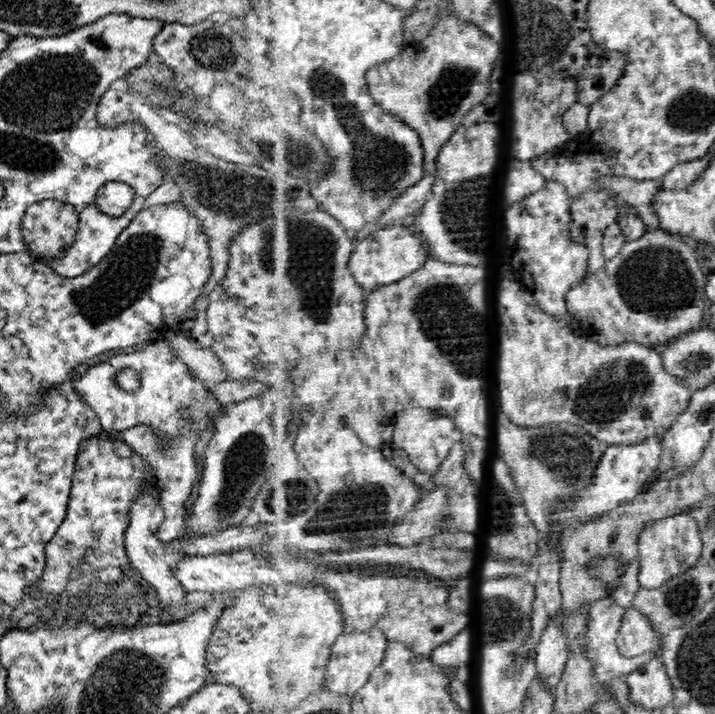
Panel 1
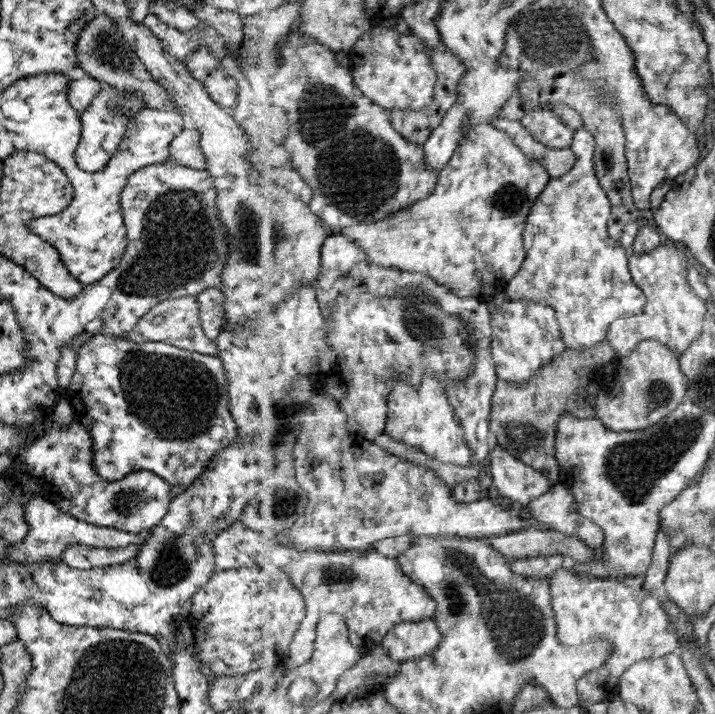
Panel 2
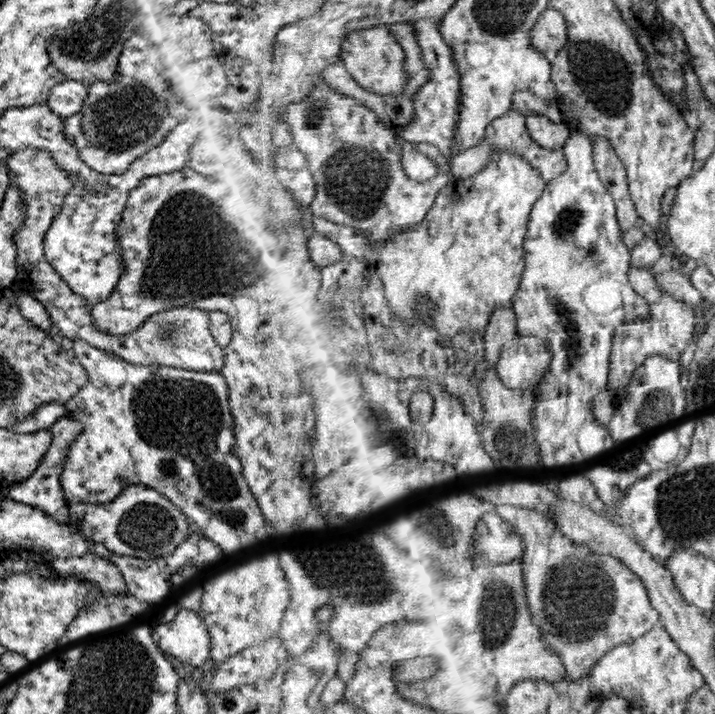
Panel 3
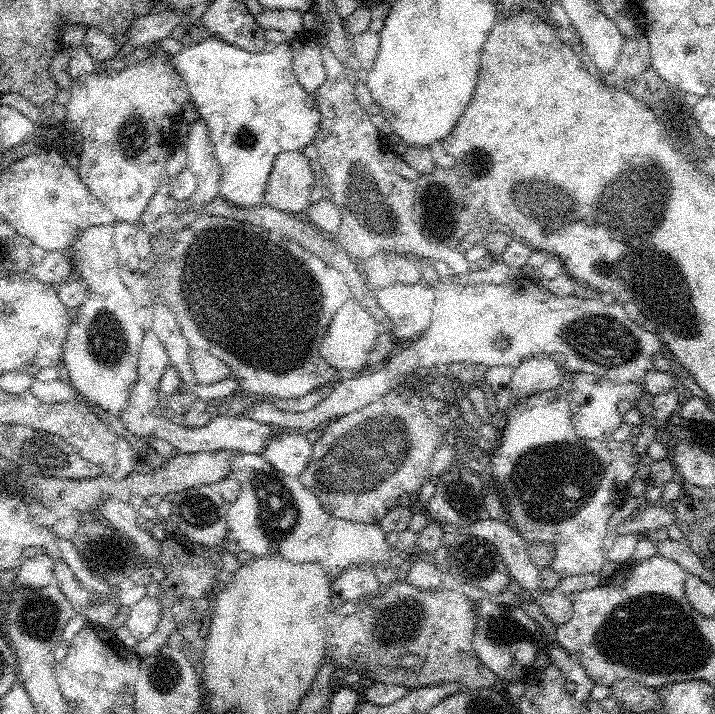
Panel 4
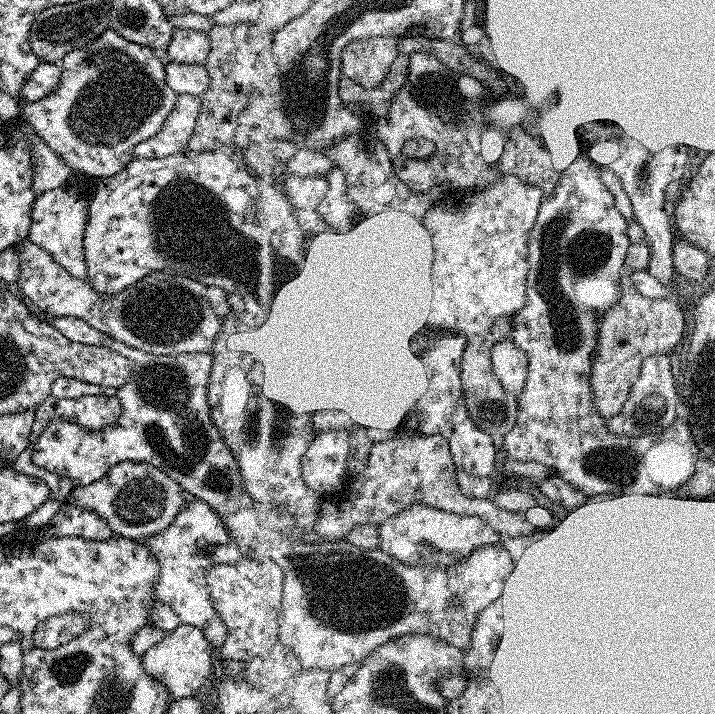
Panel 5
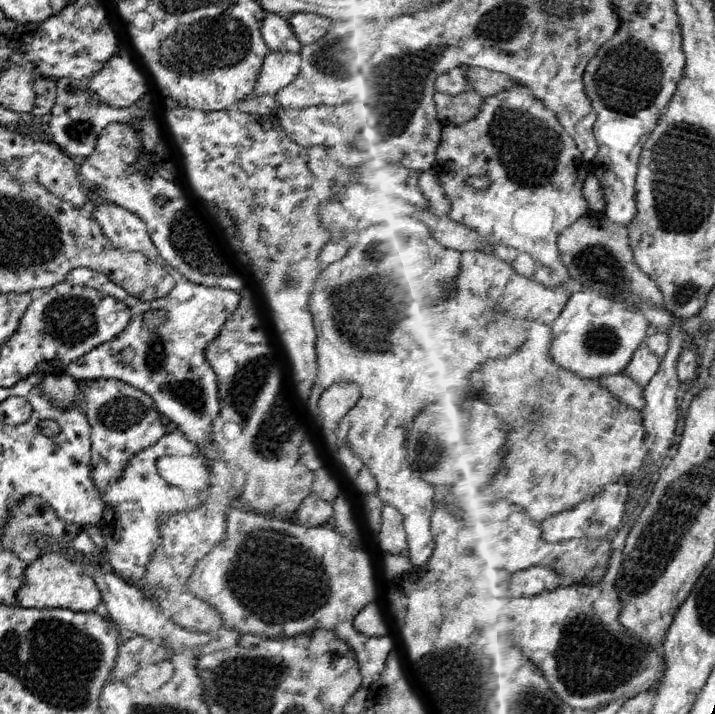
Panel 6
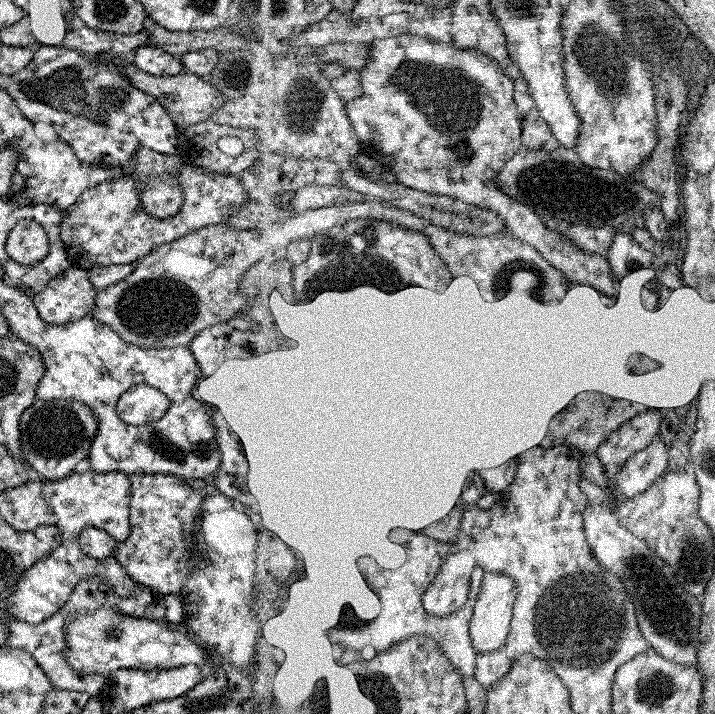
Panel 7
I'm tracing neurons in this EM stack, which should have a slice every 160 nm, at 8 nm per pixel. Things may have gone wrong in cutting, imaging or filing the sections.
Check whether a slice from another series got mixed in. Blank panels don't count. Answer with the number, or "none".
4

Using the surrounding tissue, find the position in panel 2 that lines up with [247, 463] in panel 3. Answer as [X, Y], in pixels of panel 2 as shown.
[235, 434]

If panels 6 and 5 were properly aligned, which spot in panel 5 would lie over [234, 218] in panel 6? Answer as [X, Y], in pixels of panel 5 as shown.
[205, 250]

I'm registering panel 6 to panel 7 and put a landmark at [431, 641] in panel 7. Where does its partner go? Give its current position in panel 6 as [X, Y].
[338, 648]

